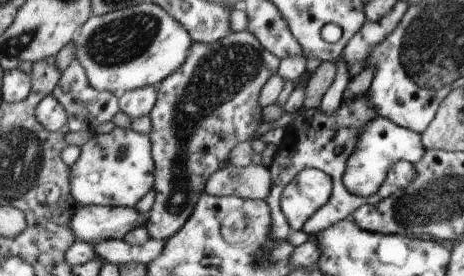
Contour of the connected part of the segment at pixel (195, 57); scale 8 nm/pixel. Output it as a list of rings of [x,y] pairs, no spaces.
[[[244,29],[233,33],[229,32],[220,41],[213,43],[193,43],[189,48],[189,53],[186,55],[186,60],[182,62],[182,66],[180,66],[176,72],[170,74],[168,78],[164,78],[164,80],[156,86],[157,102],[153,106],[153,109],[147,114],[150,121],[150,132],[148,134],[150,141],[150,156],[154,165],[154,202],[149,211],[146,212],[147,217],[145,223],[142,225],[147,230],[150,239],[156,238],[166,241],[169,237],[172,237],[174,233],[177,233],[178,230],[185,225],[185,222],[189,220],[190,214],[193,213],[194,206],[197,205],[198,198],[205,192],[206,180],[208,180],[216,170],[224,168],[222,164],[226,162],[230,148],[236,146],[236,144],[240,142],[244,142],[244,140],[256,140],[256,138],[250,138],[250,136],[252,136],[254,128],[256,128],[258,122],[260,122],[258,94],[261,93],[261,88],[266,84],[266,81],[268,81],[273,74],[277,74],[277,70],[277,55],[273,55],[269,50],[266,50],[265,47],[258,42],[255,35],[250,34],[250,31]]]

